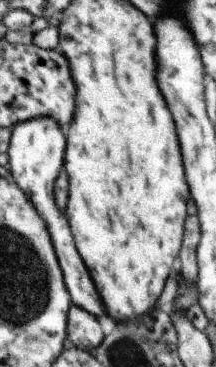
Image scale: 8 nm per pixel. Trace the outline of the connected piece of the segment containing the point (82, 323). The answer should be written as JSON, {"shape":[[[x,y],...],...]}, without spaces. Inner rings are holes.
{"shape":[[[74,305],[70,311],[70,341],[76,347],[86,349],[86,351],[98,349],[98,345],[102,345],[104,341],[104,335],[96,317],[80,309],[78,305]]]}

